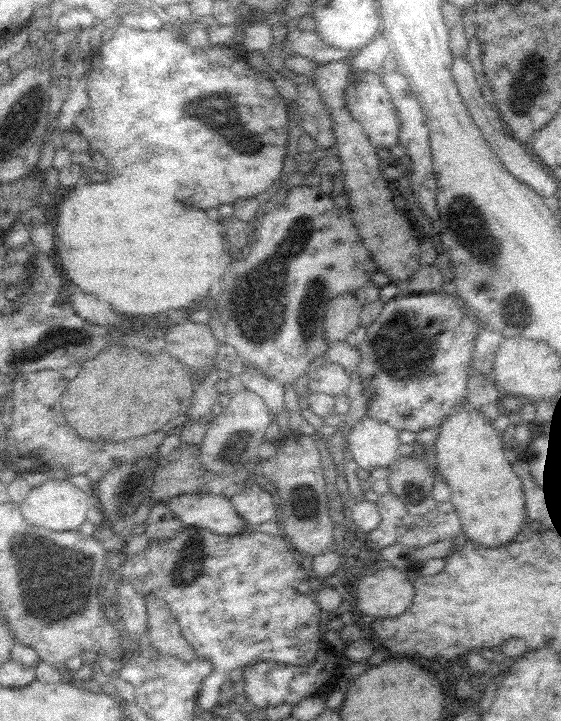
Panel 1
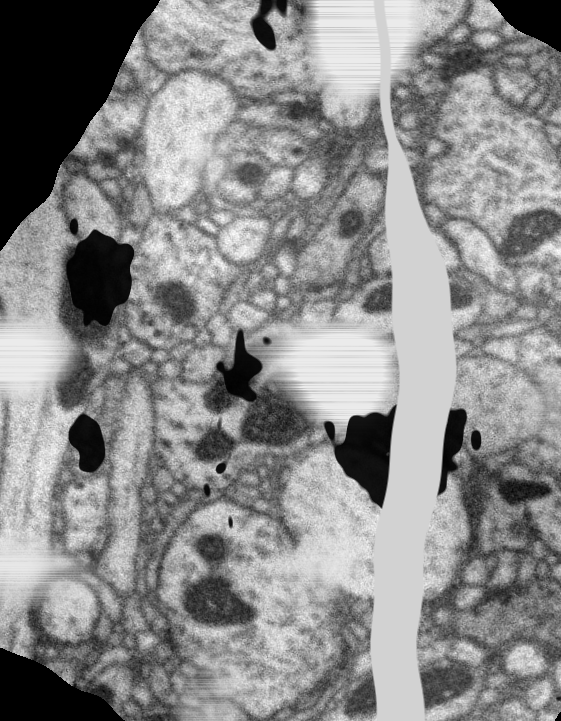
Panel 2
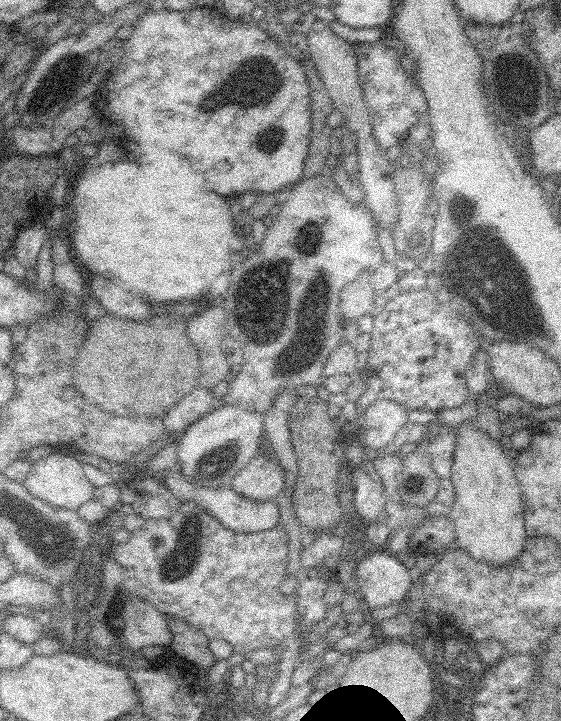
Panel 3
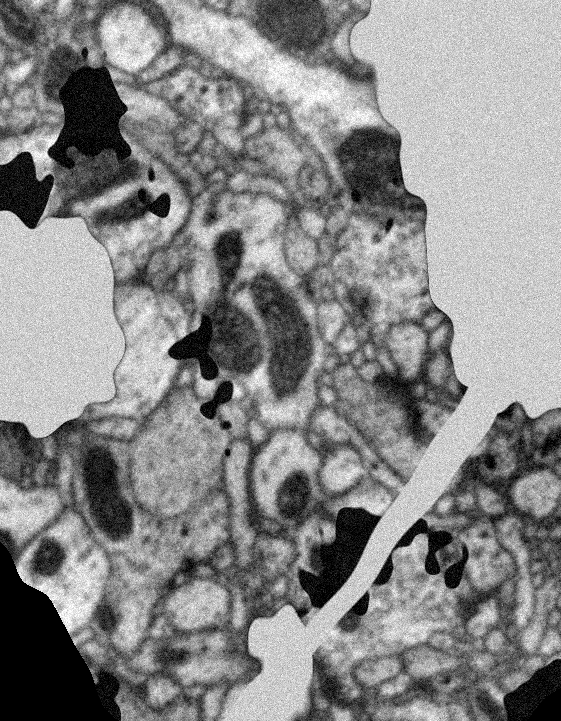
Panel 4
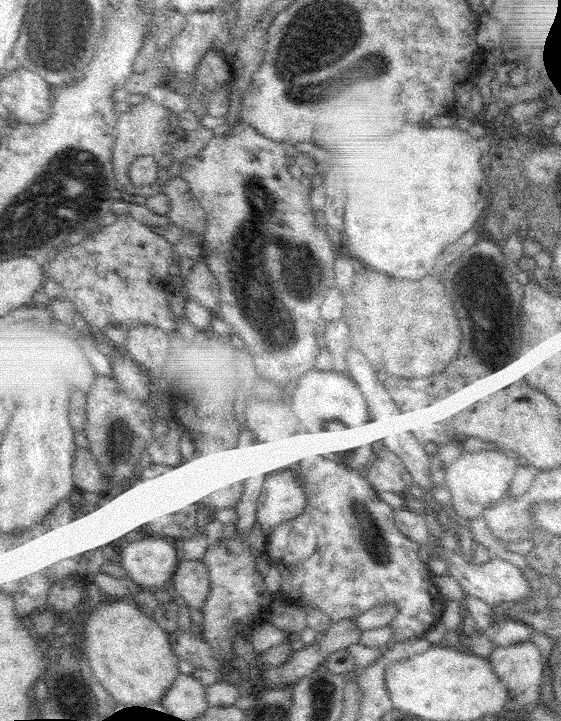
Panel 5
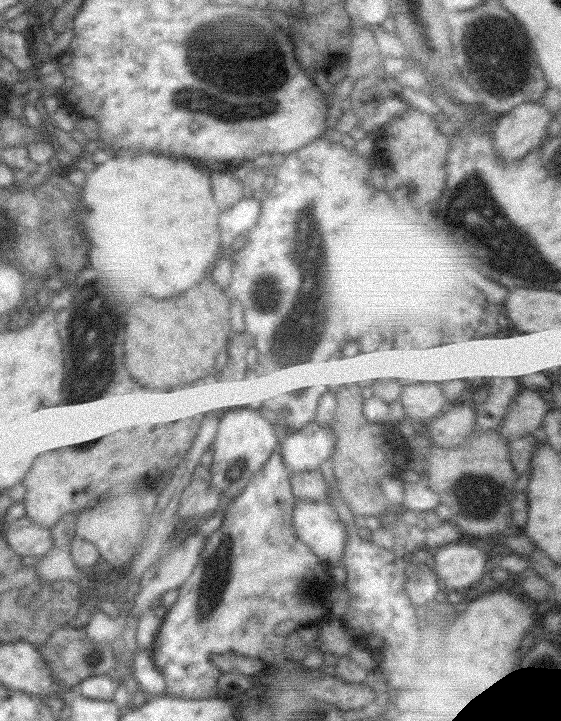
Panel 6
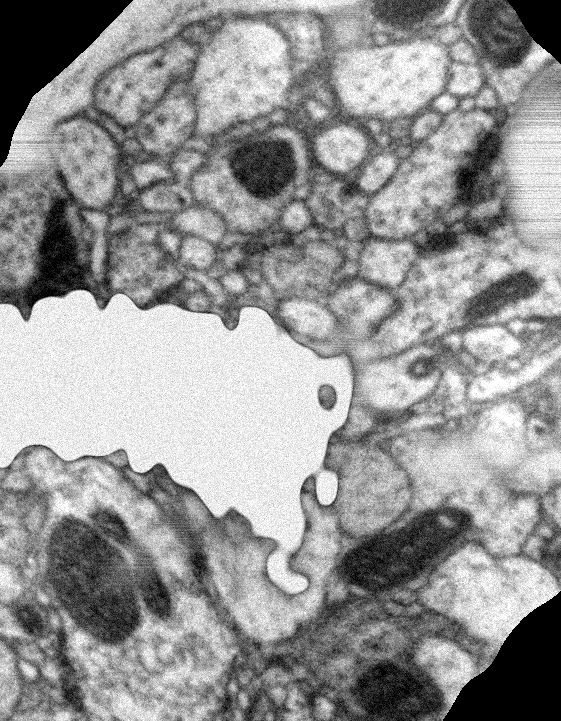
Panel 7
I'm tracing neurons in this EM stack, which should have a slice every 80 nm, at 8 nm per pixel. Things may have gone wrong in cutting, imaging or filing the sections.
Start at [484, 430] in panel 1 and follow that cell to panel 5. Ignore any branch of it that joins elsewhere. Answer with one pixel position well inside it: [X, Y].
[33, 469]

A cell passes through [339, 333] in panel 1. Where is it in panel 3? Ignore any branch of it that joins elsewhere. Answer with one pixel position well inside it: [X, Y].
[357, 299]

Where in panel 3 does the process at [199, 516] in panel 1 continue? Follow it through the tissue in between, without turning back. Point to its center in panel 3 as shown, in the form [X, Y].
[242, 516]

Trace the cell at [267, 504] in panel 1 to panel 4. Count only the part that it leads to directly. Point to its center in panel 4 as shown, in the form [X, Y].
[343, 468]

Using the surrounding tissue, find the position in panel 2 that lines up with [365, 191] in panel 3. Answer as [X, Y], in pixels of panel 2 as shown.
[143, 450]

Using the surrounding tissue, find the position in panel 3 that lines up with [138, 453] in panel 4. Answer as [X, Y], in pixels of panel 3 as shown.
[109, 326]

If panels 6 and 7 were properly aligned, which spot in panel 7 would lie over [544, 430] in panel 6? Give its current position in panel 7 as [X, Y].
[169, 153]

